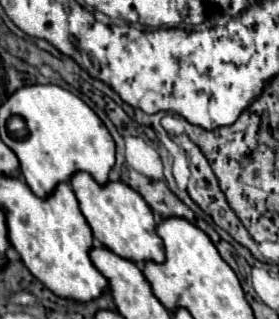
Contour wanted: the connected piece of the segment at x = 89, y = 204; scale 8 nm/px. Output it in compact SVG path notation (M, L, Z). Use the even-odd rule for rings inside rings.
M76 173L70 185L78 197L80 209L88 225L92 227L94 239L100 245L104 245L112 253L134 263L146 263L146 261L162 263L164 261L164 245L156 233L154 213L148 207L148 203L140 197L140 193L136 193L122 181L110 181L106 185L98 185L90 173Z

